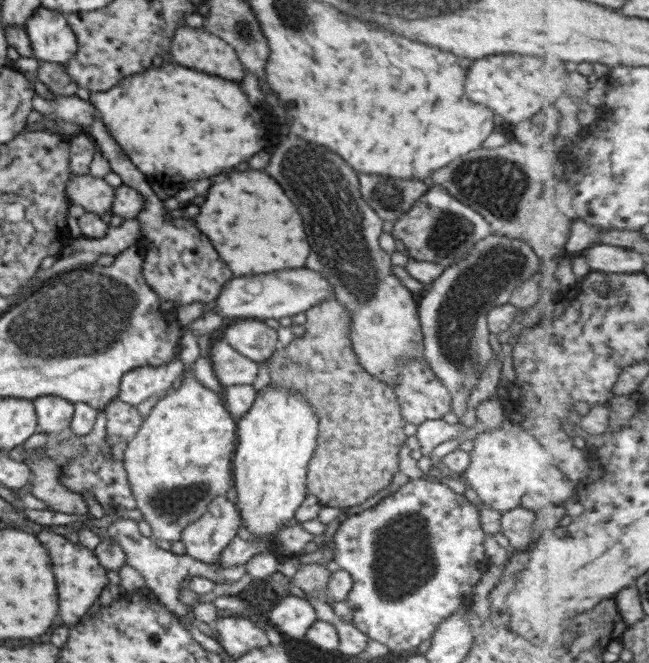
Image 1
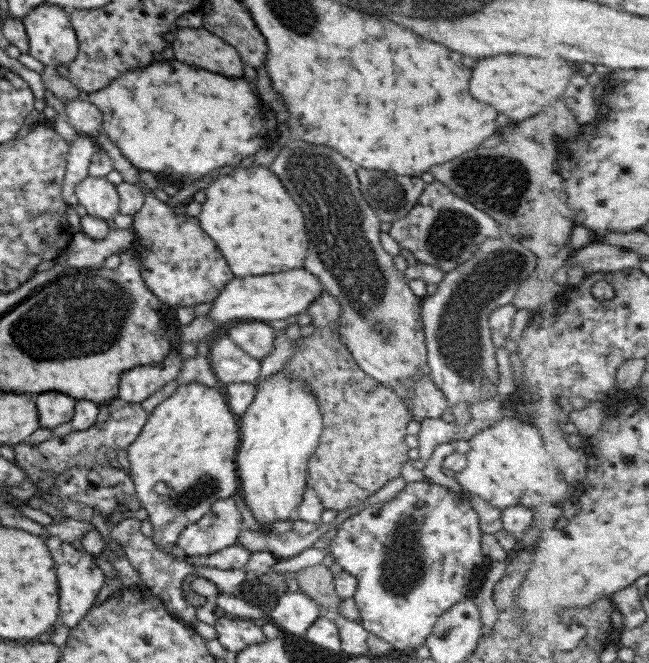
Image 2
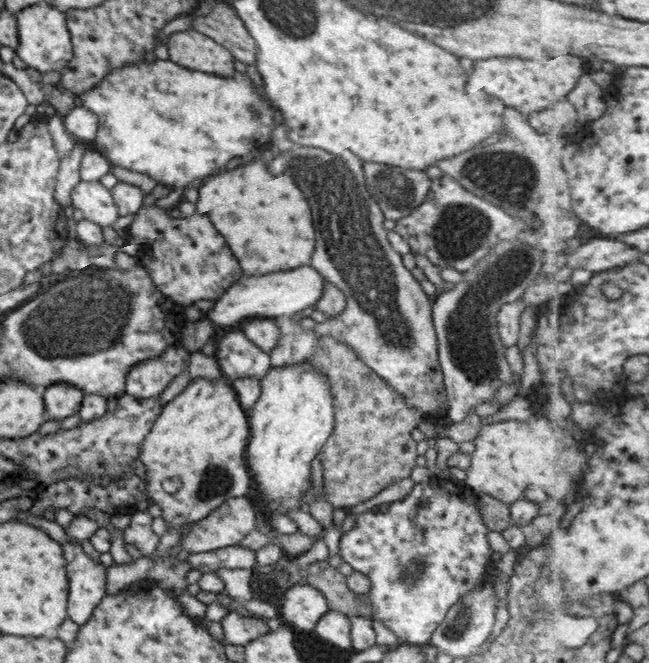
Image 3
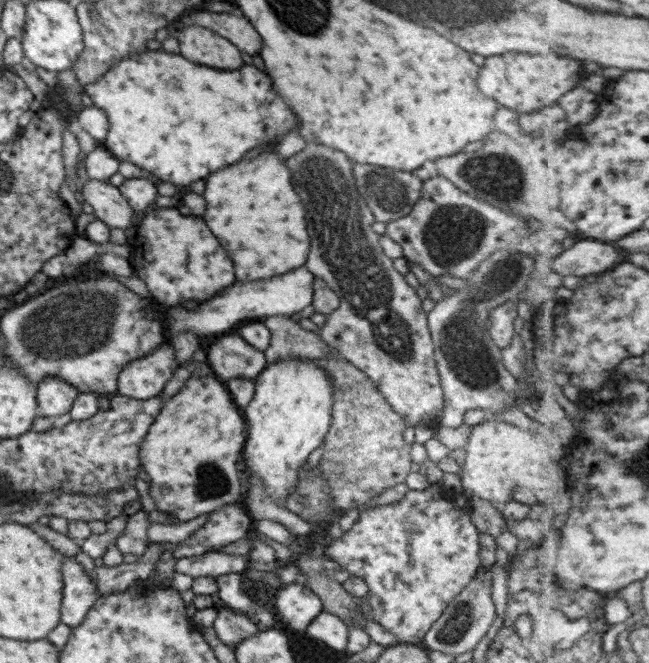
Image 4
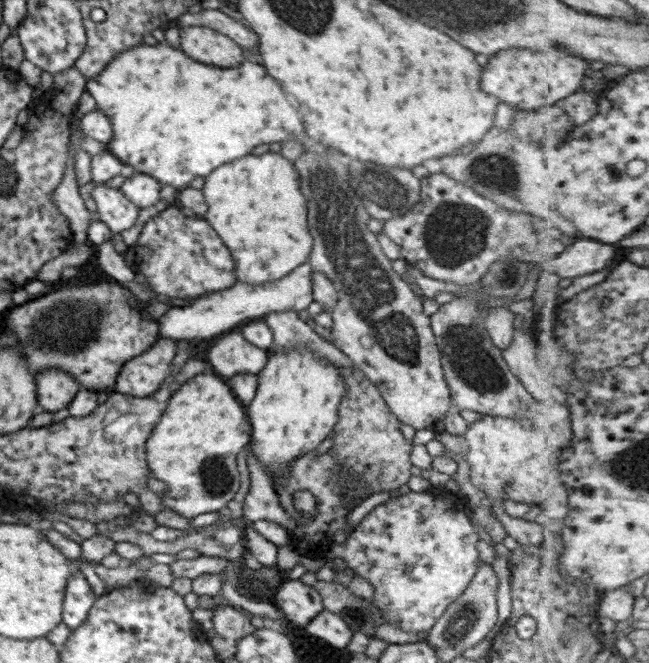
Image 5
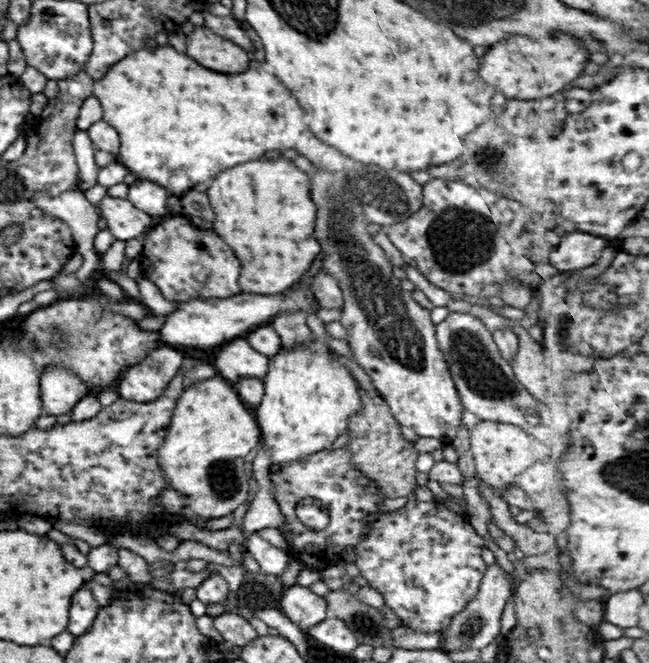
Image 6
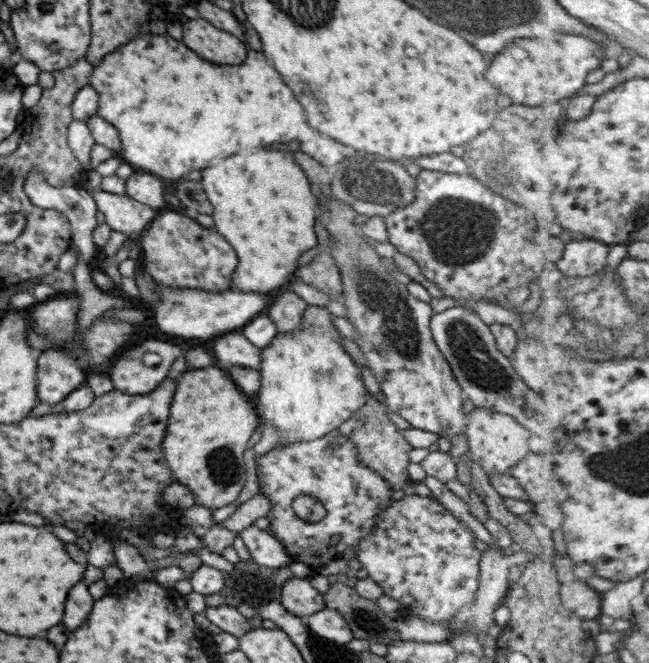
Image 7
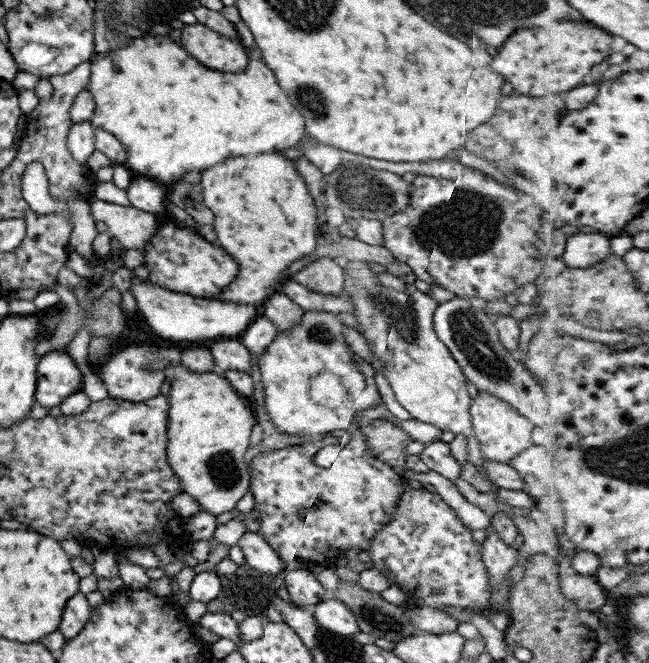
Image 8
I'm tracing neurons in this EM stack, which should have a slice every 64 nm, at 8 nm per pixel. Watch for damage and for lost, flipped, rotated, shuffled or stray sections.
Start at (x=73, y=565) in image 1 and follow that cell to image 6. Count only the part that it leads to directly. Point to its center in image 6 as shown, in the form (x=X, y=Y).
(x=84, y=607)

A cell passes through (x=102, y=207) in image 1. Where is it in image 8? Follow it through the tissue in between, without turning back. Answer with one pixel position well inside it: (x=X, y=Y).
(x=135, y=228)

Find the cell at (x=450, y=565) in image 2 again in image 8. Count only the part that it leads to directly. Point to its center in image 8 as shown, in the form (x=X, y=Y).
(x=428, y=550)

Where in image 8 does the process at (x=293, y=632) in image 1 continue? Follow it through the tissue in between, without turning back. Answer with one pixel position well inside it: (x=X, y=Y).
(x=303, y=587)

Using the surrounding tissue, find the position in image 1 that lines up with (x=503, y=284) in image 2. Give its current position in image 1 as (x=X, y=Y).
(x=503, y=284)

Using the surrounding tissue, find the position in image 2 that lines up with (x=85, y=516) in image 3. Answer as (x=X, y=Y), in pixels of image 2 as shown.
(x=78, y=519)

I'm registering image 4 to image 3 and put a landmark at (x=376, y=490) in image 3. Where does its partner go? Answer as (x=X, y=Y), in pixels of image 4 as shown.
(x=369, y=493)

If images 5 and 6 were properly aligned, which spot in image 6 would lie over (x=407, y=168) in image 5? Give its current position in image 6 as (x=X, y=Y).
(x=412, y=175)

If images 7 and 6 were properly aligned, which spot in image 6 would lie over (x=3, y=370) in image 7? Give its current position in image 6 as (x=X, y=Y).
(x=8, y=377)

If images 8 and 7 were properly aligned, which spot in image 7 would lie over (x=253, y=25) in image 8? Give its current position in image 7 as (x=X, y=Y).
(x=255, y=18)

